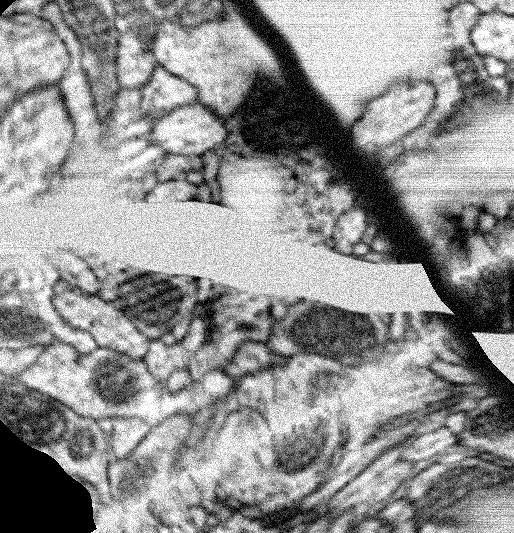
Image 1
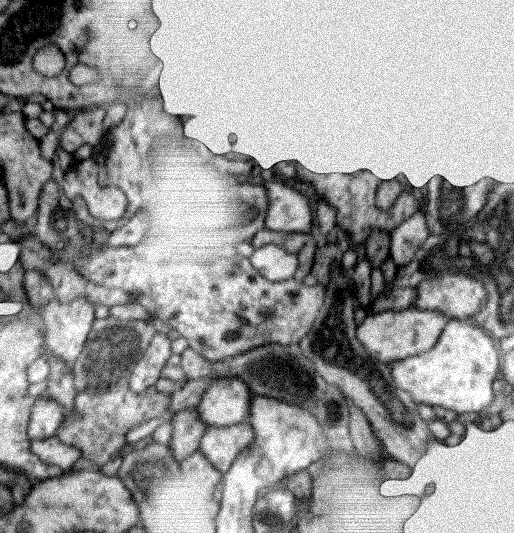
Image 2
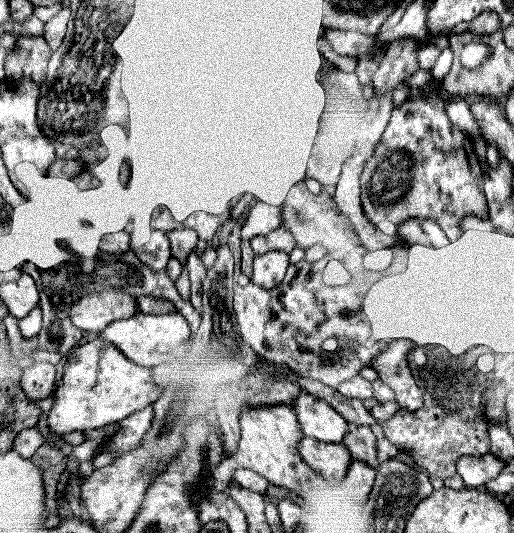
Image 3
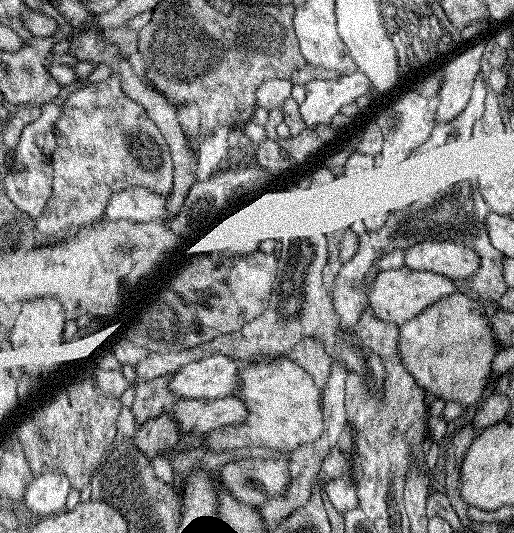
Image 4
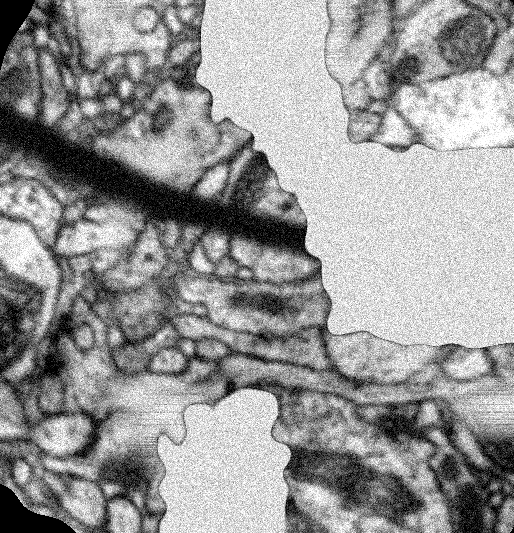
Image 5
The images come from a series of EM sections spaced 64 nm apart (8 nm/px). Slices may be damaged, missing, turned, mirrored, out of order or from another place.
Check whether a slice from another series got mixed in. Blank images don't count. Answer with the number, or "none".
none

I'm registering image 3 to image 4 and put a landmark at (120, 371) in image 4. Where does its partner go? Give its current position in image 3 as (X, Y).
(372, 407)

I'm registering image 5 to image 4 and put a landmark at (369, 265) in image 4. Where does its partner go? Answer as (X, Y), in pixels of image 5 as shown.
(218, 381)

